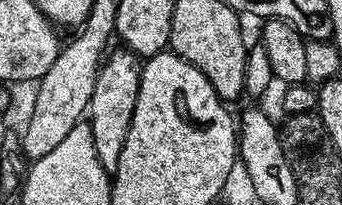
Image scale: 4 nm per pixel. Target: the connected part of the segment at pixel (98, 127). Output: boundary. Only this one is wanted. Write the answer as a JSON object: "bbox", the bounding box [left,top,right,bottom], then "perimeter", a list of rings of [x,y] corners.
{"bbox":[86,49,142,173],"perimeter":[[[127,49],[119,50],[113,50],[101,63],[94,93],[90,97],[86,112],[86,121],[90,124],[90,133],[94,137],[94,150],[98,153],[98,161],[102,161],[109,173],[114,173],[118,169],[122,145],[126,145],[126,133],[130,133],[130,121],[134,121],[134,105],[138,105],[138,85],[142,66],[141,56]]]}

